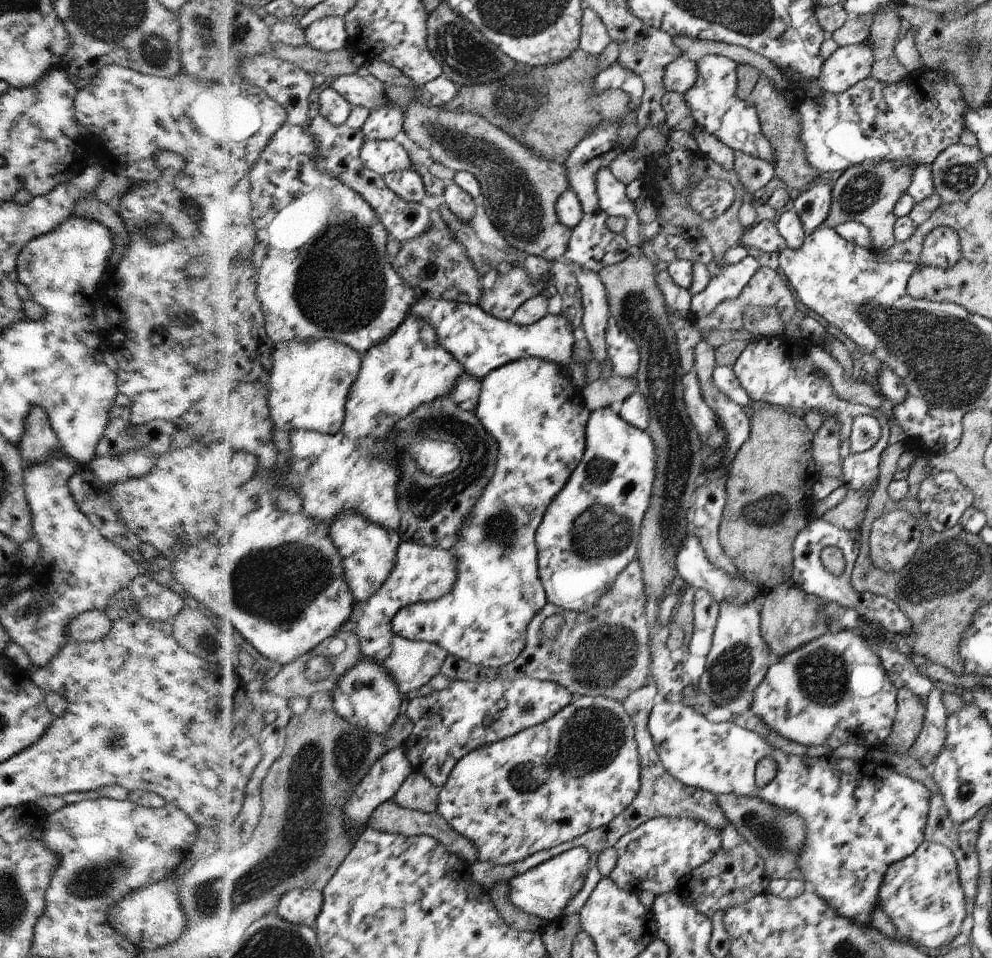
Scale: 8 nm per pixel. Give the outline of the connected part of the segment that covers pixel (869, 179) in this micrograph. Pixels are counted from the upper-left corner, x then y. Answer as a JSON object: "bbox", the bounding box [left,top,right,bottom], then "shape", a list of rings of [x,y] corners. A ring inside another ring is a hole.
{"bbox":[822,161,913,252],"shape":[[[882,161],[879,163],[864,162],[856,167],[849,167],[838,178],[832,189],[832,210],[822,224],[835,228],[846,221],[858,221],[868,227],[871,244],[879,252],[884,252],[896,241],[893,228],[896,226],[896,204],[902,195],[908,192],[913,182],[913,170],[908,163]]]}

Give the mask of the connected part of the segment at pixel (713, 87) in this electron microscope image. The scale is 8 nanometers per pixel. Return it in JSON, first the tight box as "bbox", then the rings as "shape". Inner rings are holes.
{"bbox":[683,55,775,166],"shape":[[[706,55],[696,62],[699,72],[697,82],[683,95],[698,126],[714,134],[732,150],[764,159],[774,166],[775,148],[762,132],[757,107],[751,100],[744,100],[737,96],[737,68],[739,67],[737,61],[724,55]]]}

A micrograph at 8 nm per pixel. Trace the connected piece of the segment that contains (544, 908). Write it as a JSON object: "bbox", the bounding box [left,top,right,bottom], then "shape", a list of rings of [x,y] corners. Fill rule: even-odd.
{"bbox":[509,847,589,923],"shape":[[[572,847],[509,880],[510,898],[519,909],[550,923],[560,918],[570,902],[582,892],[588,874],[589,850]]]}

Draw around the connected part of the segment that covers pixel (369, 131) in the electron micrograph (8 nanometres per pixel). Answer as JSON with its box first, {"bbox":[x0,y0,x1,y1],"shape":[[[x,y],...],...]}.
{"bbox":[363,102,406,141],"shape":[[[391,102],[388,107],[371,111],[363,131],[370,141],[391,141],[405,130],[406,115],[404,110]]]}

